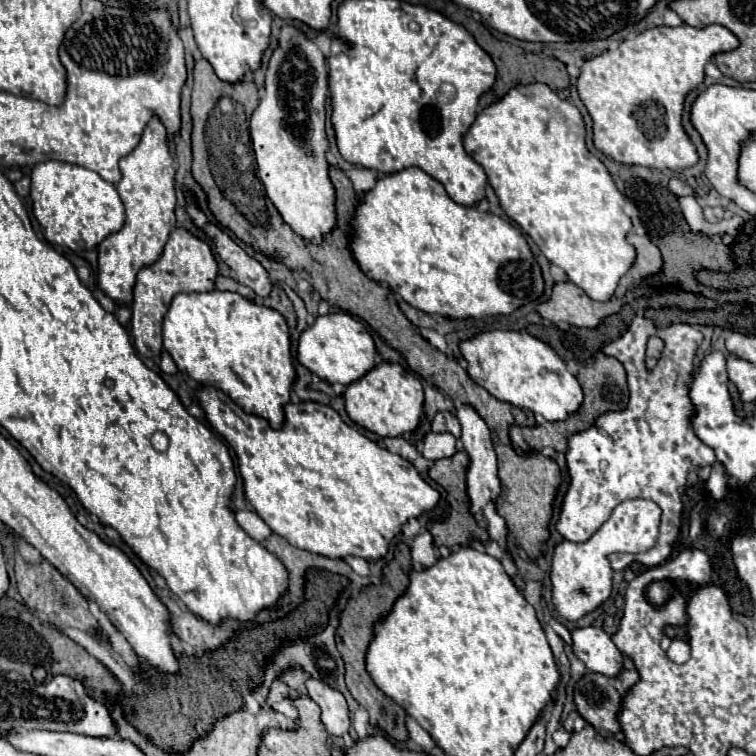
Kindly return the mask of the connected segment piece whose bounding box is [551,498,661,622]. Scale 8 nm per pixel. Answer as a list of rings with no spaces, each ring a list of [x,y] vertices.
[[[635,498],[621,502],[611,518],[583,544],[575,544],[565,540],[555,548],[553,566],[551,566],[551,584],[553,584],[553,604],[563,620],[579,620],[585,614],[593,612],[601,606],[611,594],[611,576],[613,570],[609,566],[607,556],[611,552],[631,552],[633,538],[629,530],[639,530],[639,536],[645,536],[645,550],[651,550],[659,538],[659,522],[661,508],[647,498]]]

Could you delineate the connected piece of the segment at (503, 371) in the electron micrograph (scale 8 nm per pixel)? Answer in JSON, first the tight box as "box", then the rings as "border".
{"box":[461,332,583,422],"border":[[[481,332],[473,340],[461,342],[461,354],[469,364],[469,376],[491,396],[517,408],[529,410],[549,422],[569,418],[579,410],[583,402],[581,384],[567,370],[567,364],[555,354],[551,346],[527,332]]]}

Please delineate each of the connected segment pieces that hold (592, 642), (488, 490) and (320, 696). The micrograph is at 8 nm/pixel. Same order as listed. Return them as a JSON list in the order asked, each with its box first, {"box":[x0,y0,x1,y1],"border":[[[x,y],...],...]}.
[{"box":[571,626,623,678],"border":[[[589,626],[573,630],[571,636],[575,656],[581,658],[589,670],[609,678],[617,678],[621,674],[623,654],[617,650],[609,634],[605,634],[601,628]]]},{"box":[455,404,511,558],"border":[[[469,404],[457,406],[455,416],[457,416],[459,424],[461,424],[461,442],[463,442],[463,448],[465,448],[465,452],[471,458],[471,464],[467,468],[467,494],[469,494],[469,500],[471,500],[471,512],[477,518],[479,526],[487,528],[491,540],[497,540],[501,544],[501,550],[505,552],[505,556],[511,558],[507,554],[507,546],[505,546],[505,536],[507,536],[505,520],[495,510],[495,502],[499,498],[501,486],[499,486],[499,478],[497,478],[497,458],[495,458],[495,450],[493,450],[493,444],[491,444],[491,432],[489,432],[485,420]]]},{"box":[307,678,351,738],"border":[[[313,678],[307,680],[307,690],[309,690],[311,700],[315,700],[323,712],[321,720],[325,722],[327,732],[337,738],[343,738],[345,734],[349,734],[351,714],[349,714],[349,706],[347,706],[343,694]]]}]

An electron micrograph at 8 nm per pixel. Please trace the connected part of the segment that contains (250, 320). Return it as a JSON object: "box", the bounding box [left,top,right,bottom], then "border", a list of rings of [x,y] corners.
{"box":[163,290,297,428],"border":[[[211,290],[203,294],[177,294],[163,320],[163,346],[175,360],[177,368],[189,374],[189,378],[193,378],[197,384],[225,392],[247,414],[265,418],[273,428],[283,426],[283,406],[289,402],[297,374],[293,368],[289,328],[279,312],[253,304],[233,292]]]}

